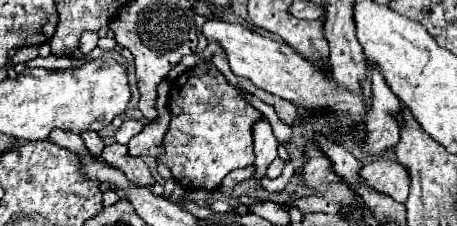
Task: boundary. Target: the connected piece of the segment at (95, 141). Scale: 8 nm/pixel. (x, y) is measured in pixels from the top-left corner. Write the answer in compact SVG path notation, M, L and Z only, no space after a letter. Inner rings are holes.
M88 130L86 134L82 134L82 140L84 140L84 146L90 150L90 154L100 156L100 152L102 152L102 148L104 148L104 142L102 142L102 138L100 138L96 132Z

